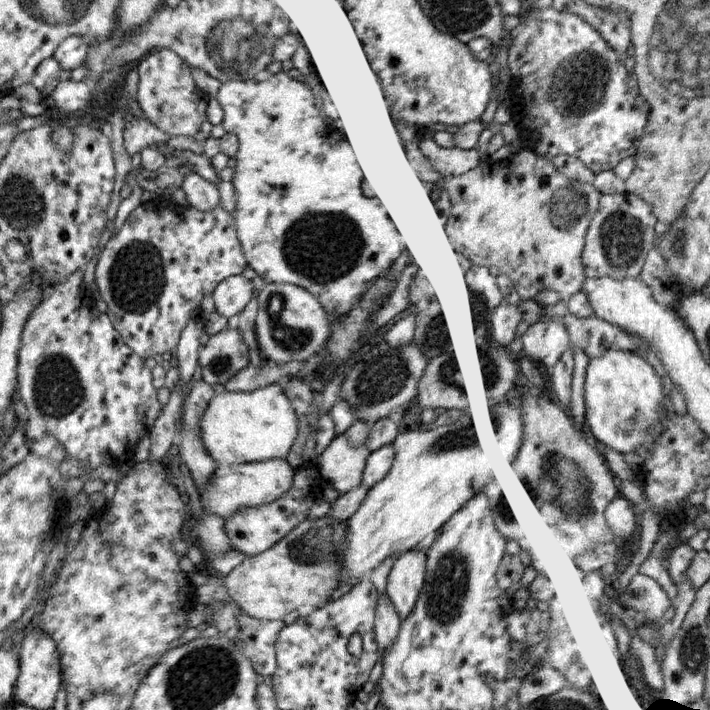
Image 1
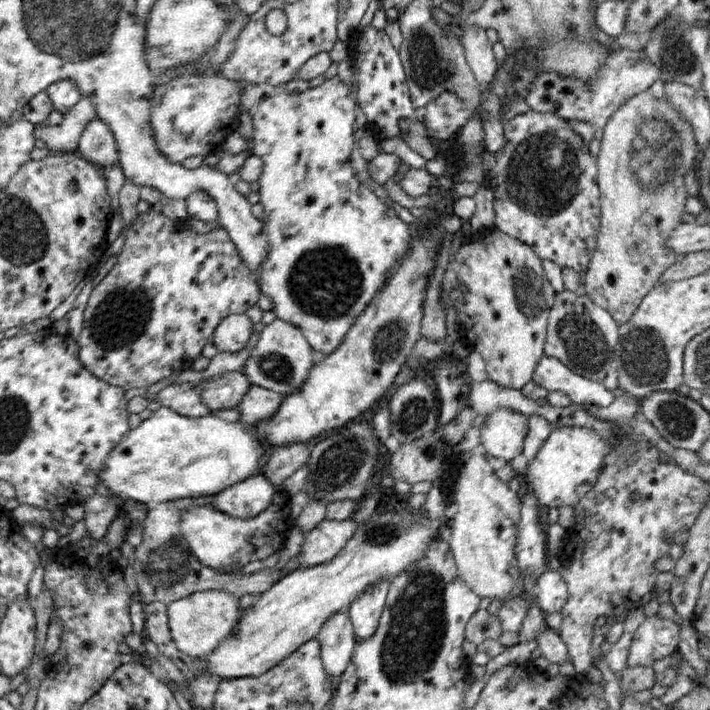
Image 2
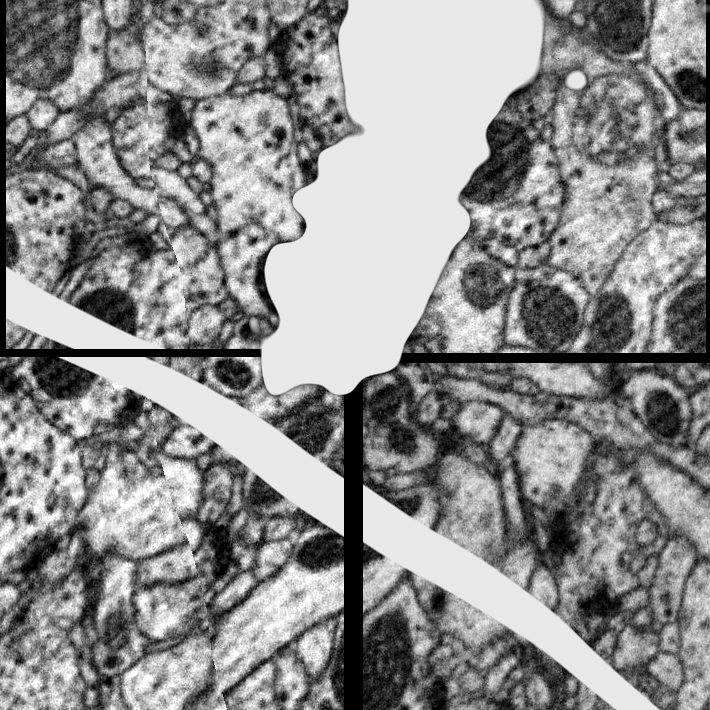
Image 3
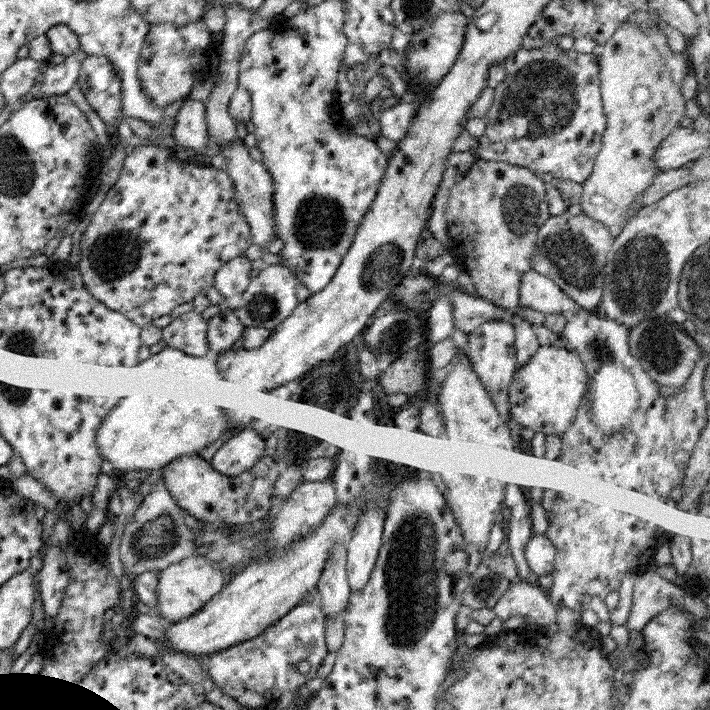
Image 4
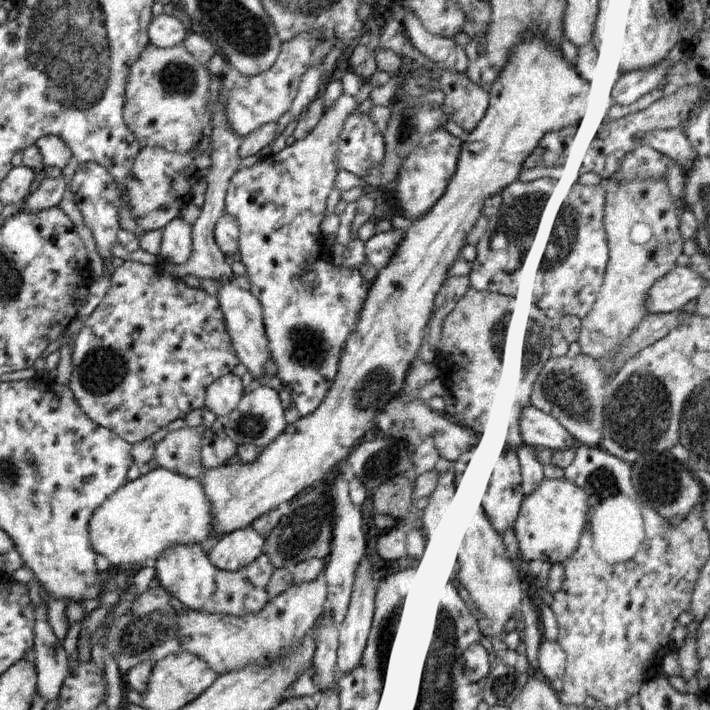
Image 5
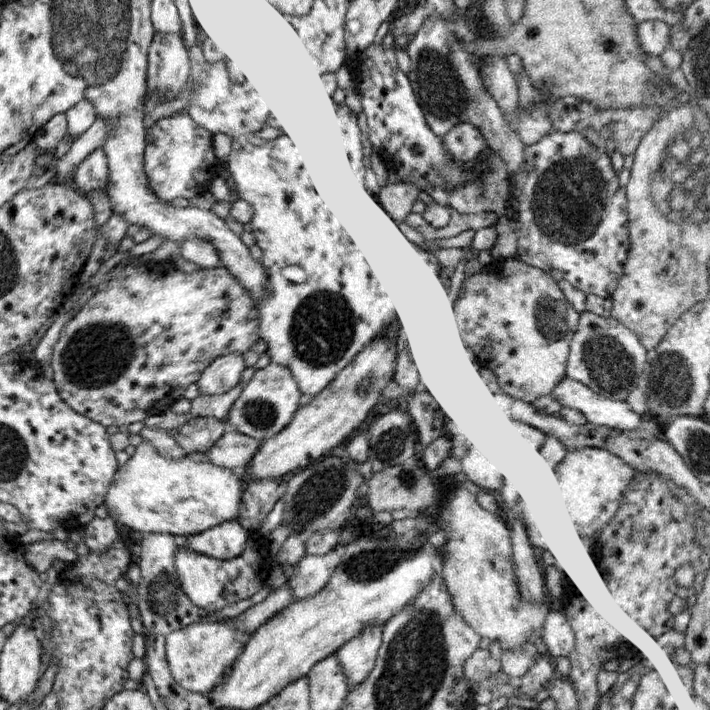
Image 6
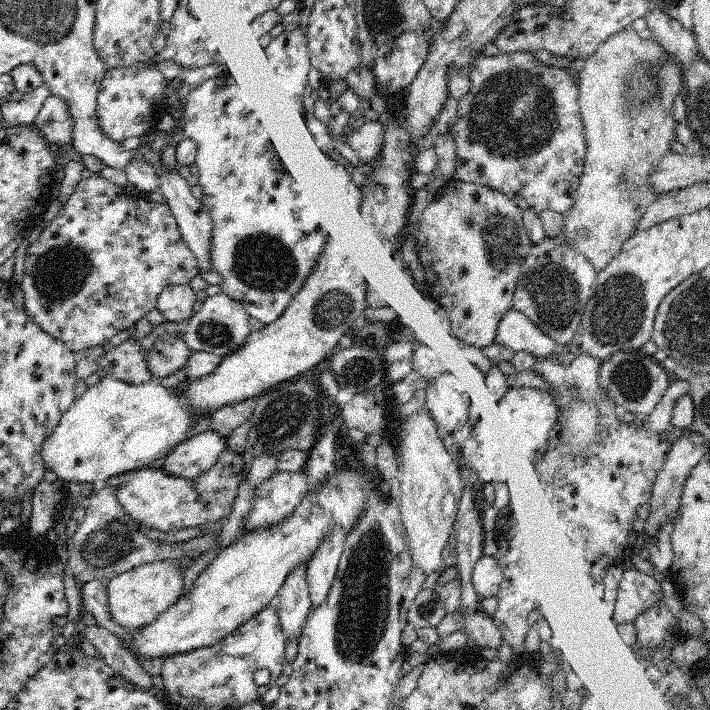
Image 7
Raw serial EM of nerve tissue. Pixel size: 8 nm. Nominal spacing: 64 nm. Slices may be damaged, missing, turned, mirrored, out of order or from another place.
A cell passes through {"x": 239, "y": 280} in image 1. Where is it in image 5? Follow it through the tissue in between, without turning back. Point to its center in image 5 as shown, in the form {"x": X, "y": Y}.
{"x": 222, "y": 399}

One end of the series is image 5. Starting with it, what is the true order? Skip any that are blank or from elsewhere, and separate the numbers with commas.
5, 4, 7, 2, 6, 3, 1

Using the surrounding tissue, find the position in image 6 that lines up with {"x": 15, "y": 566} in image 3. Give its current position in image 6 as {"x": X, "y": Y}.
{"x": 58, "y": 523}

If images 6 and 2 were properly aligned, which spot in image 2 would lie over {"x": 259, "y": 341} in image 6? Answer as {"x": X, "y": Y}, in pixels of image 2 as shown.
{"x": 260, "y": 298}

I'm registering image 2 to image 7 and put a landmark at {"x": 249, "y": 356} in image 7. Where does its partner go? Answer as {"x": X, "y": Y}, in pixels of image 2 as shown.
{"x": 306, "y": 394}

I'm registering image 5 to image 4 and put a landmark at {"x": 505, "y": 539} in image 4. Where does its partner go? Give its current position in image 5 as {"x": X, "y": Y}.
{"x": 522, "y": 641}

